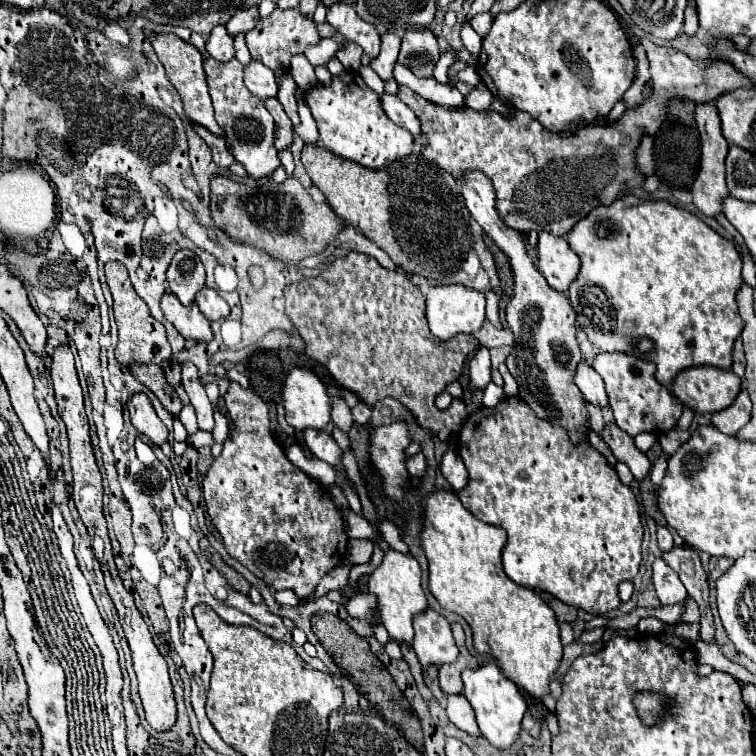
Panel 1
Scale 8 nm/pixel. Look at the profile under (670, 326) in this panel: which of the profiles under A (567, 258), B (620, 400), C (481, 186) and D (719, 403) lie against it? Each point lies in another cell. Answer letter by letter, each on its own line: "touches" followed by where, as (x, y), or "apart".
A: touches (579, 262)
B: touches (640, 359)
C: touches (573, 310)
D: touches (698, 365)

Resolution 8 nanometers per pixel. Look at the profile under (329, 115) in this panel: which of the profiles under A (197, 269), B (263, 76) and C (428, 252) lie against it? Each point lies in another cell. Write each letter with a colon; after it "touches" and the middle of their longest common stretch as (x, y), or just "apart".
A: apart
B: apart
C: touches (360, 163)

